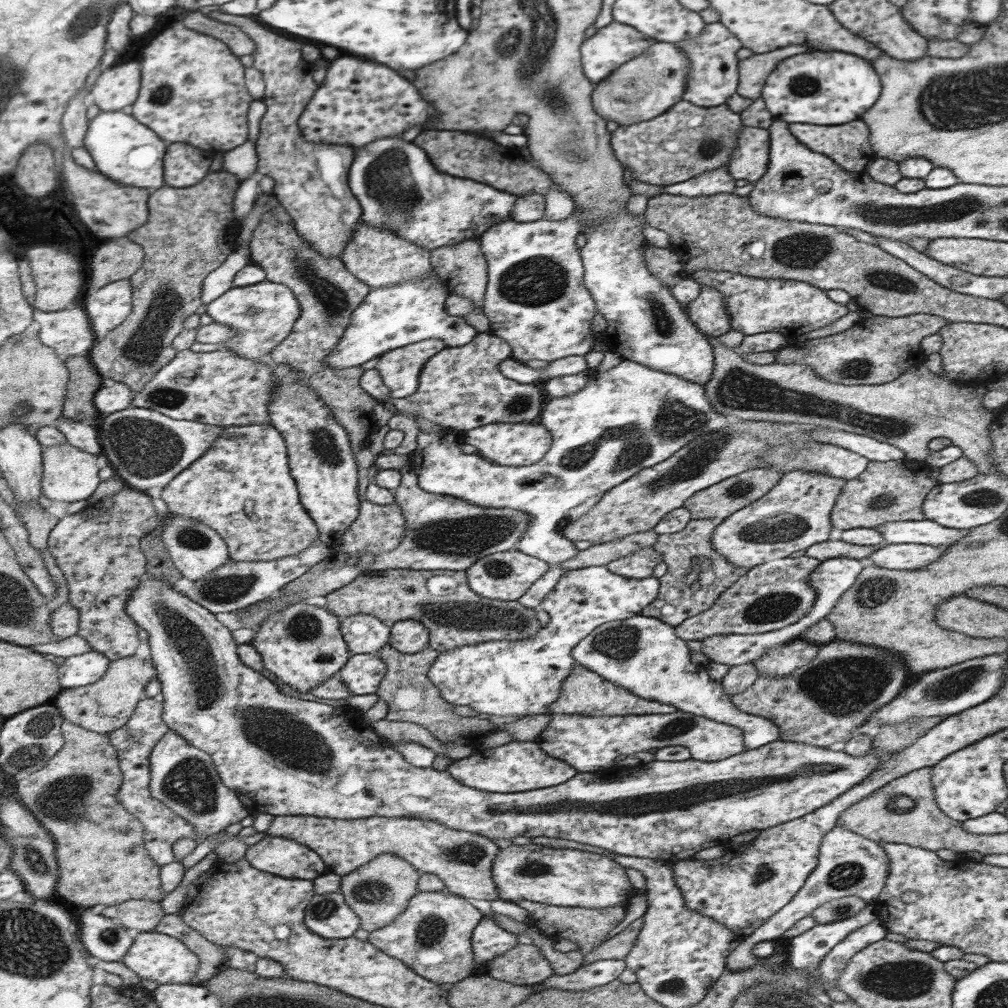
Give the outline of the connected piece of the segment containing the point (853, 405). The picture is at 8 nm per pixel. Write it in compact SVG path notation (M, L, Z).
M707 337L713 348L712 376L703 386L703 395L713 410L721 411L725 416L759 422L799 423L835 431L849 431L853 434L869 436L879 442L886 442L903 451L909 460L923 461L930 455L927 452L929 440L949 439L951 445L959 447L962 456L976 464L977 475L1003 476L994 467L990 458L992 443L989 436L991 422L994 419L991 410L982 407L982 397L988 387L984 384L958 386L949 380L931 373L923 364L909 367L901 376L883 384L855 384L847 386L823 380L812 368L804 364L749 364L745 356L733 348L726 348L717 341L717 337Z

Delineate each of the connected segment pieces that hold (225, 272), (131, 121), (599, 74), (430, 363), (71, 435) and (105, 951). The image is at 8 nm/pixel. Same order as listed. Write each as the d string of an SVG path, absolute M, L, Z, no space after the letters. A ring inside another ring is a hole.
M237 243L235 252L233 252L231 256L227 256L227 261L204 280L202 289L203 304L211 304L234 287L234 280L237 274L243 270L245 266L253 264L250 251L249 243Z
M121 110L100 111L90 122L84 146L92 152L97 171L113 178L115 182L149 188L151 192L165 186L163 162L167 144L132 114L125 114Z
M611 21L609 24L596 29L588 39L580 44L580 60L583 62L583 73L592 82L599 83L607 78L617 67L623 66L628 60L647 51L648 46L655 40L641 34L637 29L629 25Z
M490 332L476 334L468 343L460 347L445 347L425 361L421 367L419 386L413 395L405 398L391 398L390 392L380 373L374 368L364 370L361 375L361 388L369 396L389 402L397 414L413 418L420 416L440 426L442 430L462 435L466 431L493 423L515 424L533 422L541 410L541 394L531 384L519 384L509 380L499 371L499 364L509 359L512 349L500 337Z
M63 416L56 420L55 426L63 431L63 434L68 438L67 441L72 445L83 449L85 452L102 457L103 450L95 425L85 421L68 419Z
M91 910L83 912L83 916L81 916L81 930L82 939L85 941L86 950L90 952L90 955L107 962L123 961L137 937L136 932L125 928L117 920L93 914Z

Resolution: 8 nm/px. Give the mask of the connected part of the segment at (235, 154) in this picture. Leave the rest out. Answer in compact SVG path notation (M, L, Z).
M249 138L245 144L225 152L225 171L231 172L241 180L247 180L258 171L259 153L257 138Z

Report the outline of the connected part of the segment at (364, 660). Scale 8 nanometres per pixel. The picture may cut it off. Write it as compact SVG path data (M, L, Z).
M354 654L339 672L353 695L374 694L385 677L386 664L377 654Z

